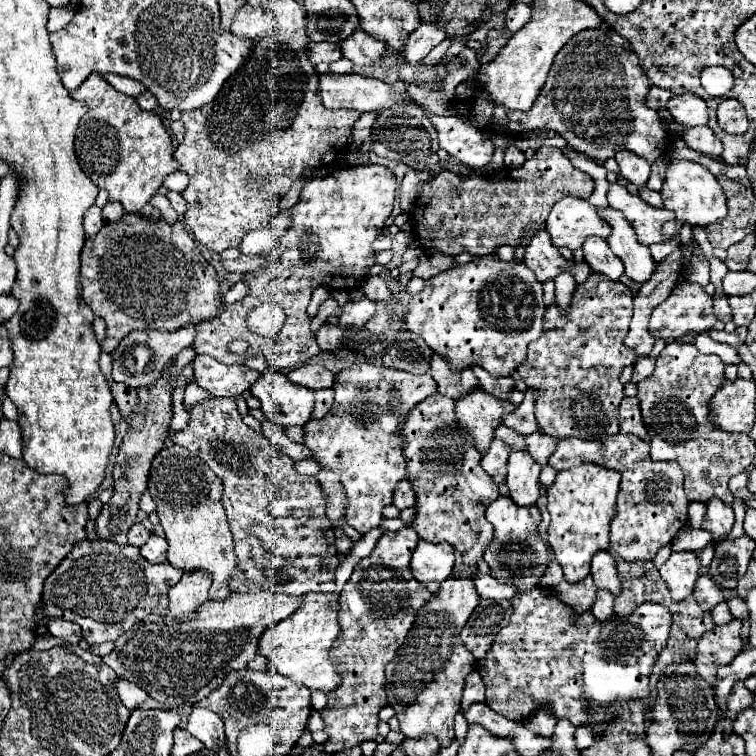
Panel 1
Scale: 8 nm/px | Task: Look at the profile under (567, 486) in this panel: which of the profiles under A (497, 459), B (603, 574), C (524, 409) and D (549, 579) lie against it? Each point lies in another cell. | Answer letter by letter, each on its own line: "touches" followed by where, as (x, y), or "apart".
A: apart
B: touches (592, 557)
C: apart
D: touches (560, 565)

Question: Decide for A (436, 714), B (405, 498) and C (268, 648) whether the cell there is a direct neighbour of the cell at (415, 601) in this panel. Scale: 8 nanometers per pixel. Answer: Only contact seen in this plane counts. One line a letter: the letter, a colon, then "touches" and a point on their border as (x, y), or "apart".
A: touches (400, 646)
B: apart
C: touches (332, 647)

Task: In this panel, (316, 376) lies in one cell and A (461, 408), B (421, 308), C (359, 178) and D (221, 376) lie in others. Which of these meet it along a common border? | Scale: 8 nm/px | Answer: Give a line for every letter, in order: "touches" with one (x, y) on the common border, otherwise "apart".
A: apart
B: apart
C: touches (297, 366)
D: apart

